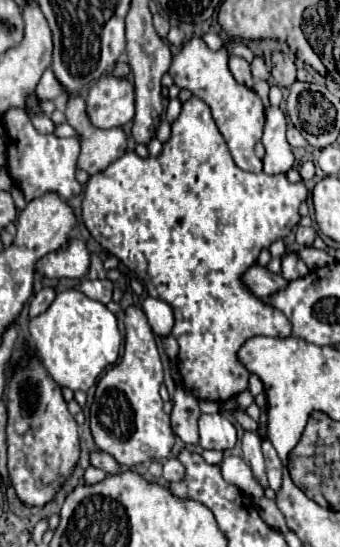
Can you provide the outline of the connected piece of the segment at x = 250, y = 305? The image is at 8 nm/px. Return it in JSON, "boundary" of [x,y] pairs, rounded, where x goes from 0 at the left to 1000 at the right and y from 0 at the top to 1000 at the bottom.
{"boundary":[[[565,177],[553,181],[541,192],[535,192],[535,203],[524,210],[524,218],[506,225],[506,247],[500,254],[488,258],[482,280],[471,280],[465,287],[406,287],[394,276],[371,276],[353,291],[341,291],[335,298],[318,302],[318,309],[271,320],[253,335],[253,349],[247,349],[247,364],[241,364],[241,404],[253,411],[253,419],[271,426],[271,433],[312,455],[324,459],[329,466],[341,466],[376,492],[388,492],[424,517],[435,539],[447,543],[465,543],[476,550],[488,550],[506,569],[512,569],[512,601],[506,601],[506,612],[524,620],[524,631],[529,631],[529,645],[524,645],[524,678],[535,686],[535,707],[547,711],[547,718],[559,718],[565,726],[576,729],[612,729],[612,733],[635,733],[635,737],[653,737],[653,733],[671,733],[682,726],[694,726],[706,715],[729,711],[729,675],[718,675],[712,660],[700,656],[700,638],[735,620],[735,616],[753,616],[753,612],[788,612],[788,616],[853,616],[859,612],[859,594],[853,587],[818,569],[806,565],[800,558],[788,558],[782,550],[759,547],[741,532],[729,532],[729,525],[718,521],[712,514],[712,503],[741,488],[753,484],[759,477],[759,466],[771,455],[788,455],[806,441],[818,437],[835,437],[876,408],[882,408],[882,389],[876,389],[876,378],[882,371],[906,360],[906,346],[894,342],[894,335],[853,335],[841,320],[782,320],[782,316],[729,316],[729,313],[712,313],[706,305],[694,305],[694,298],[682,294],[682,283],[671,276],[671,265],[653,250],[653,243],[641,239],[629,218],[624,218],[624,207],[618,207],[618,196],[582,181],[582,177]]]}

